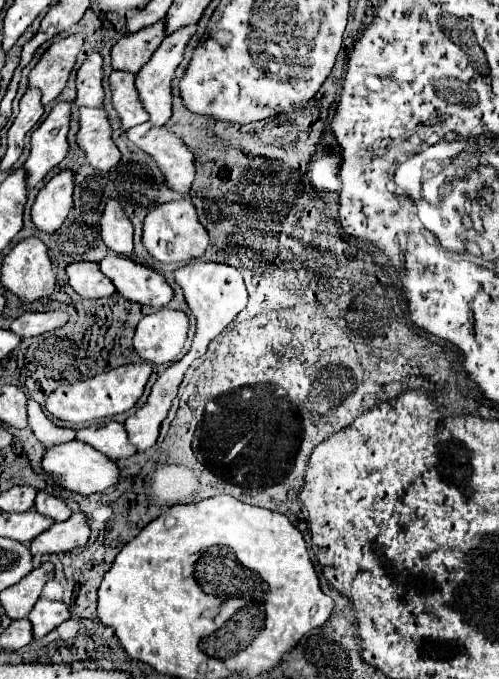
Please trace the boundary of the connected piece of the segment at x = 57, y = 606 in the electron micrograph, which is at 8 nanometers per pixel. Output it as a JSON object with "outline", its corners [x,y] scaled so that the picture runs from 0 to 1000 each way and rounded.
{"outline":[[[80,881],[68,890],[64,901],[56,904],[56,913],[64,916],[68,940],[88,940],[96,931],[116,925],[136,910],[140,910],[140,901],[128,887],[104,887],[88,881]]]}

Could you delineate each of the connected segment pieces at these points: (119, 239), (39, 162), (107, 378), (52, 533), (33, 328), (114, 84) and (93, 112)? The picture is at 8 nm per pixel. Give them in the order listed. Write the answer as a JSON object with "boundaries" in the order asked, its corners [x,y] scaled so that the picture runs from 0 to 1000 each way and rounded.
{"boundaries":[[[[216,295],[204,324],[200,348],[212,362],[236,374],[265,374],[265,330],[232,295]]],[[[116,150],[104,159],[100,171],[64,194],[60,230],[48,239],[56,280],[84,268],[88,259],[128,236],[136,224],[132,209],[136,189],[140,189],[140,153]]],[[[273,533],[273,536],[248,536],[240,542],[228,542],[220,548],[196,551],[164,563],[120,568],[92,586],[92,604],[108,616],[124,622],[140,622],[140,624],[168,624],[180,619],[200,619],[200,616],[244,610],[281,589],[301,551],[305,551],[305,539],[297,533]]],[[[144,757],[128,769],[108,769],[92,784],[68,792],[60,813],[68,816],[132,816],[156,804],[168,804],[180,792],[180,778],[168,757]]],[[[108,457],[108,459],[52,459],[40,468],[32,468],[20,483],[40,498],[56,498],[56,495],[76,495],[76,492],[112,486],[132,474],[136,474],[136,462],[128,462],[120,457]]],[[[224,106],[220,130],[224,130],[224,156],[240,171],[244,189],[261,191],[297,177],[293,162],[277,147],[277,135],[269,130],[269,109],[261,106]]],[[[160,159],[160,191],[152,209],[168,221],[172,239],[200,253],[216,253],[240,236],[208,159]]]]}

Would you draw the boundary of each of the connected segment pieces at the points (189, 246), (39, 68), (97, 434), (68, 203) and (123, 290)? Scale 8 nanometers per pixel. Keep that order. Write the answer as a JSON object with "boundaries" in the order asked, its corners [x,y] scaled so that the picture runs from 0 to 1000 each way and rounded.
{"boundaries":[[[[365,292],[365,295],[345,295],[337,300],[321,300],[289,321],[285,359],[321,386],[397,383],[409,377],[417,356],[421,356],[421,351],[417,351],[409,333],[397,327],[393,309],[381,295]]],[[[144,50],[108,62],[80,85],[80,91],[60,103],[56,127],[84,135],[84,153],[100,153],[128,133],[140,103],[152,94],[152,80],[160,77],[168,56]]],[[[220,619],[204,627],[160,630],[152,636],[152,648],[180,654],[196,666],[208,666],[208,672],[216,672],[220,677],[261,675],[265,669],[273,669],[273,660],[253,645],[248,624],[240,624],[232,619]]],[[[124,250],[76,283],[72,297],[64,300],[64,327],[80,342],[104,345],[124,333],[144,306],[144,283],[144,250]]],[[[212,377],[200,386],[208,406],[224,412],[232,430],[261,445],[325,454],[345,442],[345,424],[313,398],[244,377]]]]}

